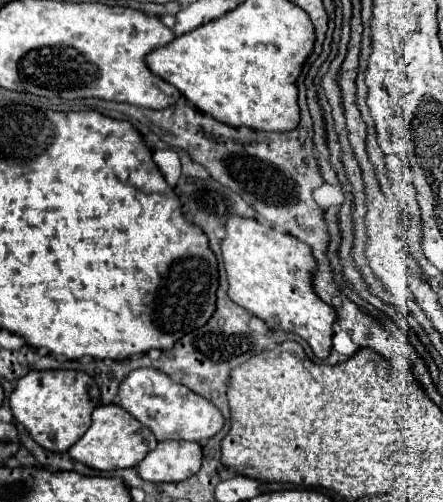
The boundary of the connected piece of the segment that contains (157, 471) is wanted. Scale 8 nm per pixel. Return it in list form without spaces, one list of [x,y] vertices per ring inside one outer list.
[[[160,441],[138,465],[138,473],[150,483],[184,481],[202,467],[202,447],[190,441]]]

